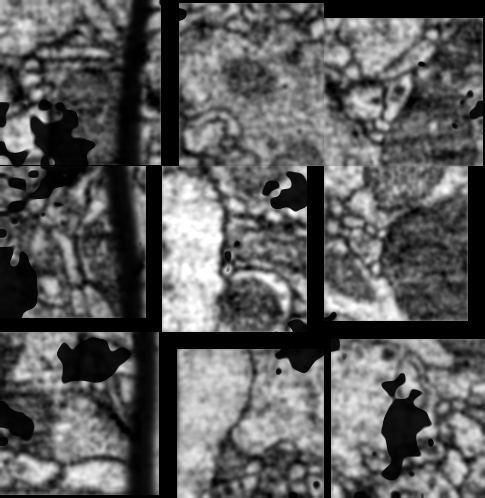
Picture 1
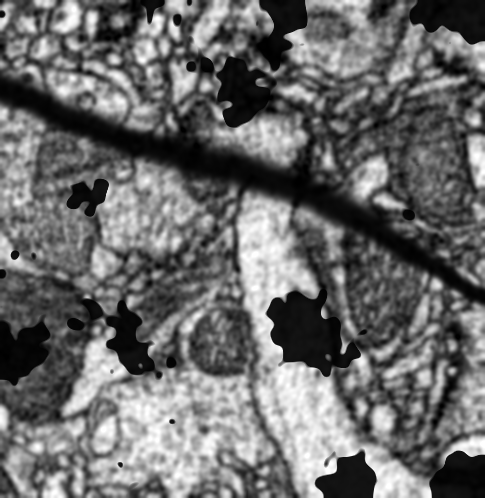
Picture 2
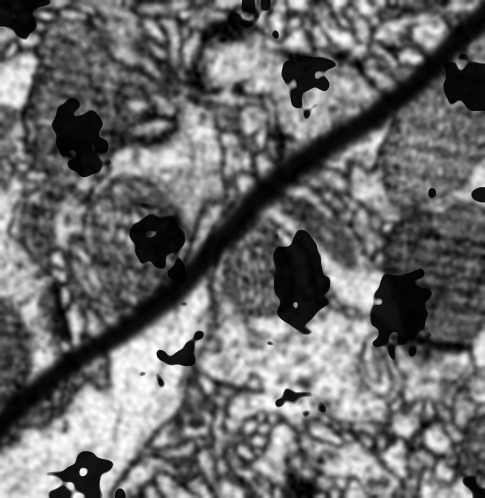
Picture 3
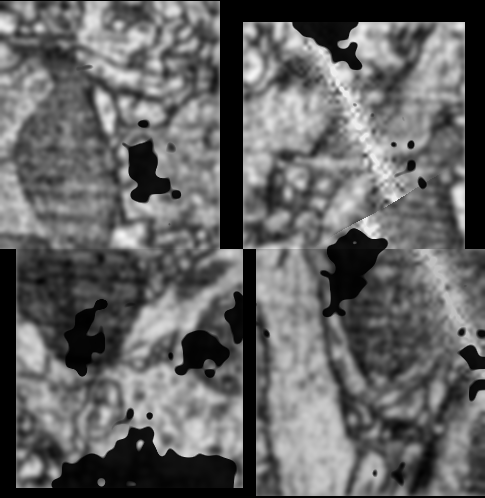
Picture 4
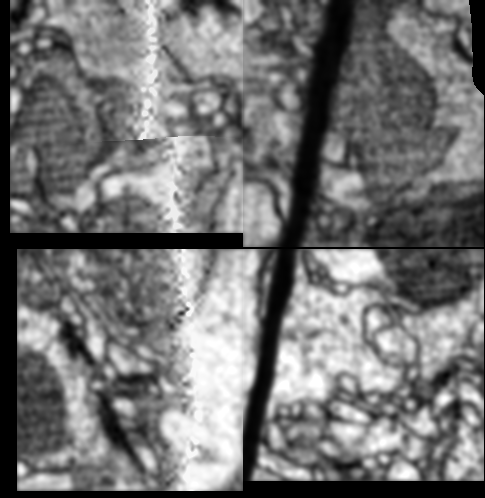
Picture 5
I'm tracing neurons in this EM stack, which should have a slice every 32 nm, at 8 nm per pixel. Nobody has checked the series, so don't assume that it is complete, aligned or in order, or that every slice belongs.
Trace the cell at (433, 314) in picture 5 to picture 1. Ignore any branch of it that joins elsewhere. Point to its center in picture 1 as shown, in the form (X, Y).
(452, 385)

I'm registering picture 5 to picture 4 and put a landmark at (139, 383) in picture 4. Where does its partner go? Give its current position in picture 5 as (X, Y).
(342, 307)

